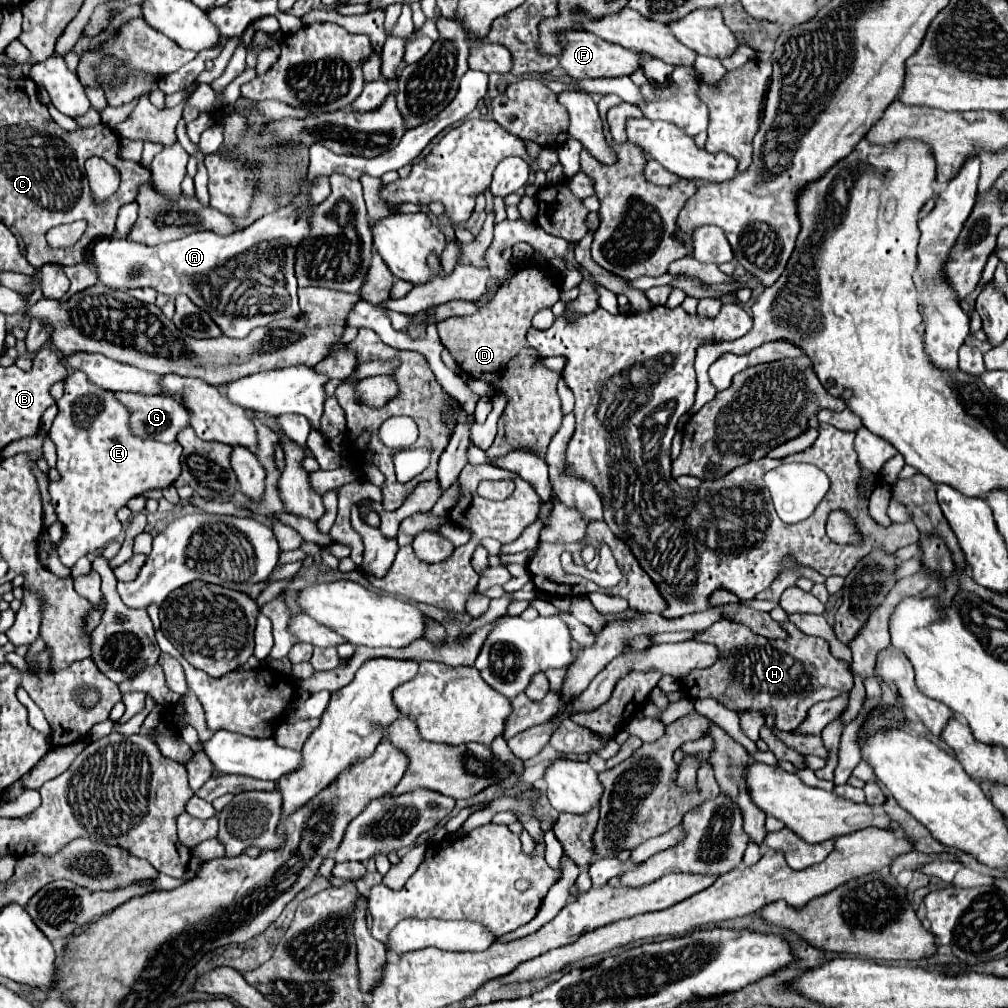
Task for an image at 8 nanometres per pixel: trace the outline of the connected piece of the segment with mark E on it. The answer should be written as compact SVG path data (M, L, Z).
M74 371L64 381L64 395L58 399L58 415L50 429L50 439L58 449L56 469L60 473L58 481L48 485L52 505L56 509L58 521L64 525L64 535L58 541L58 555L66 567L72 567L80 557L94 553L108 545L122 533L122 523L118 523L118 509L124 507L132 497L142 495L150 489L166 489L180 475L180 455L182 447L174 443L158 443L150 439L138 439L128 431L128 413L122 403L118 403L108 391L94 387L86 375Z

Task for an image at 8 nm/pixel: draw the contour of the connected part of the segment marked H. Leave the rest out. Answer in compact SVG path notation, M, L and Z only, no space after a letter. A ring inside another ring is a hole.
M726 619L716 621L712 627L696 633L694 641L716 645L718 651L720 651L720 657L716 659L716 663L712 667L694 669L688 675L684 675L680 679L682 693L686 697L692 697L692 699L714 699L714 701L722 703L726 709L736 711L736 713L740 713L740 711L758 711L760 715L766 715L766 711L772 709L776 727L780 731L794 731L798 727L798 723L802 723L802 719L806 717L806 711L814 703L830 701L830 699L850 691L852 685L854 685L854 679L852 679L848 663L842 661L842 659L836 659L830 653L830 645L828 645L826 639L804 635L792 623L788 625L788 635L790 637L786 641L766 639L766 637L760 637L760 635L752 633L746 625L726 621Z

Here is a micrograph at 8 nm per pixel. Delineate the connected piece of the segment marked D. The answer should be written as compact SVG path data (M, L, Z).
M522 269L514 277L510 277L504 287L498 291L498 295L480 311L468 317L450 317L438 323L438 333L442 345L452 353L458 367L474 379L486 381L494 391L500 391L508 397L504 415L498 419L498 435L494 445L490 447L490 455L504 455L510 449L530 447L536 449L540 455L546 453L546 447L552 439L552 435L558 431L562 421L562 403L556 391L558 373L544 367L542 359L538 357L538 351L532 349L526 341L526 331L532 327L534 315L544 307L552 307L560 299L559 288L538 269Z

